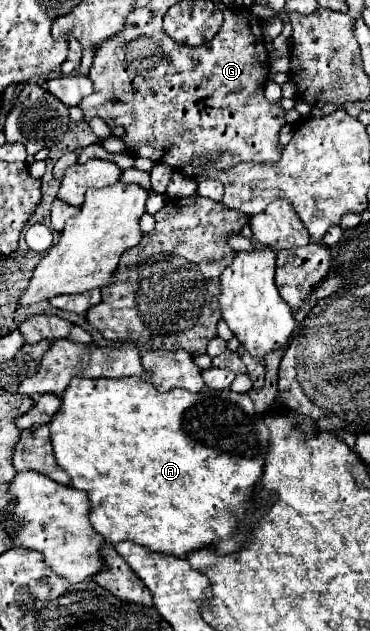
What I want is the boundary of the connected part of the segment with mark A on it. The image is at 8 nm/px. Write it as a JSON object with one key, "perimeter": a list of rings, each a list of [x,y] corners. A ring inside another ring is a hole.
{"perimeter":[[[74,378],[66,392],[62,394],[62,406],[56,412],[56,416],[50,422],[50,432],[52,432],[52,446],[54,446],[54,456],[60,468],[64,468],[70,478],[72,486],[78,490],[84,490],[90,498],[92,512],[90,512],[90,522],[98,534],[104,536],[106,542],[118,544],[122,540],[130,540],[134,544],[140,544],[152,552],[164,554],[164,556],[176,556],[176,558],[186,558],[194,550],[202,548],[214,548],[218,554],[228,556],[246,546],[246,542],[252,538],[246,534],[246,526],[252,526],[256,520],[252,518],[252,512],[260,508],[256,502],[256,484],[262,478],[262,466],[266,460],[266,452],[270,448],[270,430],[264,424],[264,416],[254,410],[254,404],[248,394],[236,394],[232,390],[210,390],[204,388],[198,394],[186,392],[186,390],[172,390],[172,392],[158,392],[150,382],[142,378]]]}

